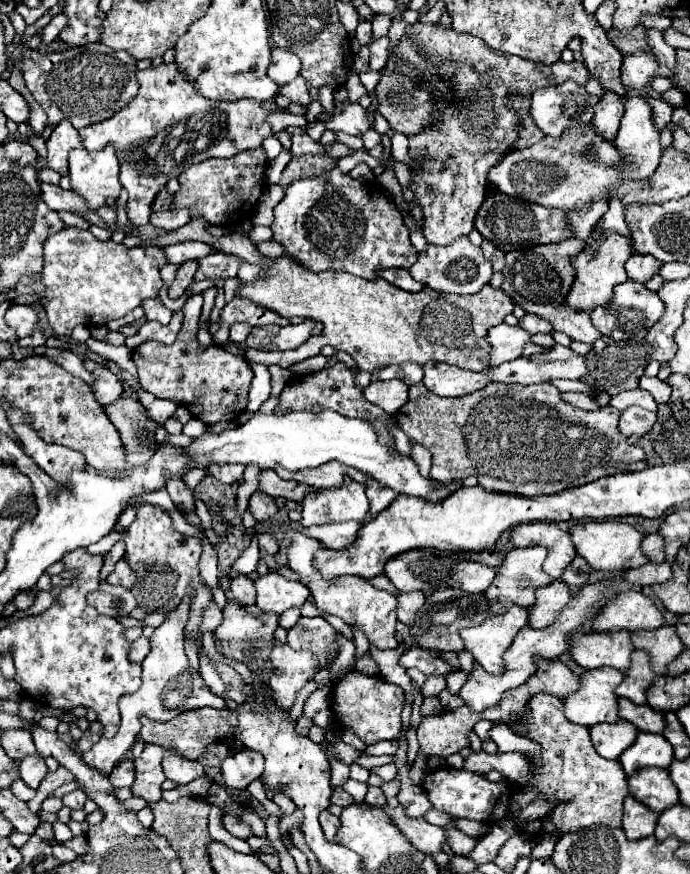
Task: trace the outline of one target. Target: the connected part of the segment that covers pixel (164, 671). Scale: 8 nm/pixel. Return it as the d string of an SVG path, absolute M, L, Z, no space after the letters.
M184 600L176 612L170 612L166 622L162 626L156 628L156 632L152 634L152 650L150 654L142 660L142 686L132 692L122 696L120 700L120 714L122 714L122 724L120 730L106 738L100 736L100 740L82 754L84 762L96 770L100 770L102 774L110 774L114 770L114 766L126 756L126 752L134 746L138 734L140 734L140 718L150 718L156 722L168 722L176 716L180 716L186 710L194 710L194 708L202 708L202 706L212 706L212 708L220 708L226 710L226 702L218 696L214 696L202 676L196 676L196 670L190 668L186 652L184 652L184 626L188 622L188 610L190 604L188 600Z

